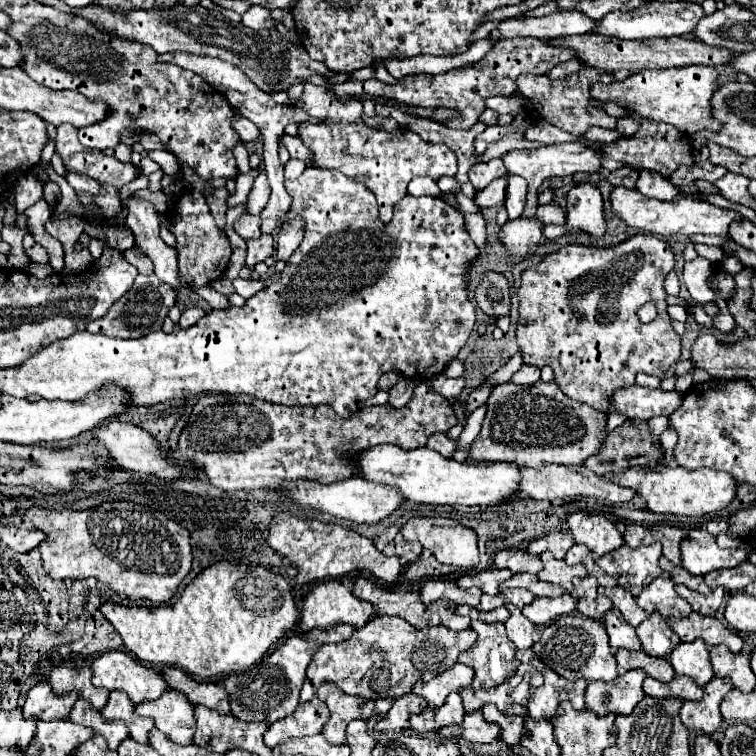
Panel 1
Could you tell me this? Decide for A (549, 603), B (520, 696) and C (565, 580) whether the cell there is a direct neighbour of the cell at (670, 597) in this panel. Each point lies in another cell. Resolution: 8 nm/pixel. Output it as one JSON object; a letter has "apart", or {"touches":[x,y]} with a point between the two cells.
{"A":"apart","B":"apart","C":"apart"}

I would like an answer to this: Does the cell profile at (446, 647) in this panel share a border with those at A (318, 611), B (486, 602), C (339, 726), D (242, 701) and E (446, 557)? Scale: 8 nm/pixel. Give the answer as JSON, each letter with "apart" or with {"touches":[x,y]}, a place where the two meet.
{"A":{"touches":[366,622]},"B":"apart","C":{"touches":[355,695]},"D":{"touches":[322,646]},"E":"apart"}

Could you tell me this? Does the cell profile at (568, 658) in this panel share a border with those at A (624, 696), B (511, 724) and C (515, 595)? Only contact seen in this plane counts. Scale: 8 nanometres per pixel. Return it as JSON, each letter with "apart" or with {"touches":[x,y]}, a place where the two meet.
{"A":{"touches":[605,680]},"B":"apart","C":"apart"}

